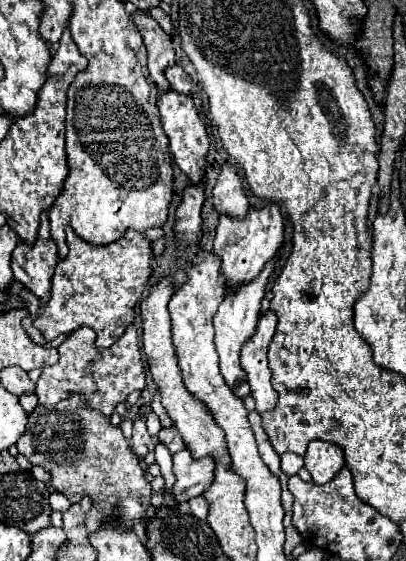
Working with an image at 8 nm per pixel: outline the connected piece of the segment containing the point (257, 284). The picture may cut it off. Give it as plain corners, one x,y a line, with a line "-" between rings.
272,259
254,281
250,281
244,287
240,287
238,291
226,295
224,301
222,301
222,305
218,307
218,313
214,315
214,329
216,329
214,343
216,343
216,351
220,355
220,371
222,371
224,381
228,383
228,387
240,399
246,397
246,395
250,395
250,385
246,381
246,373
240,367
240,351
242,351
244,343
250,341
250,337
254,337
254,333
256,333
256,323
258,323
258,313
260,313
260,301
264,297
264,287
266,287
268,277
270,277
270,273
274,269
274,263
276,263
276,259

